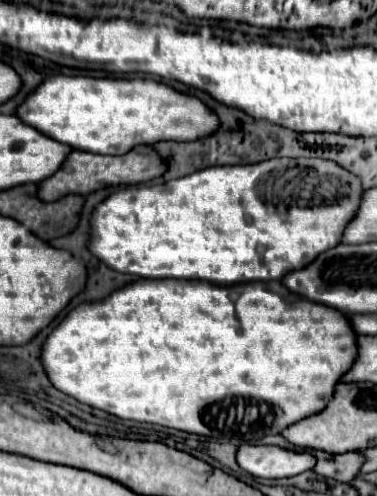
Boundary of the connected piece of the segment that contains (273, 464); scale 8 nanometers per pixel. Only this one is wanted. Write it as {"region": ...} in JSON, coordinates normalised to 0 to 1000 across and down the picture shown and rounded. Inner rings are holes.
{"region":[[[658,897],[626,905],[631,938],[690,966],[748,966],[806,954],[838,938],[822,913],[780,913],[727,897]]]}

